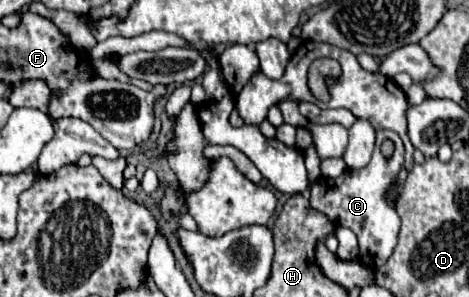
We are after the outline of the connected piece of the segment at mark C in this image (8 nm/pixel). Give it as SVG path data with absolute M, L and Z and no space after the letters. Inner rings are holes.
M376 131L376 149L372 155L372 161L360 169L360 171L344 171L340 177L336 179L326 179L320 177L314 185L312 185L312 195L310 195L310 207L314 211L324 213L332 223L336 225L344 225L350 227L356 237L358 237L358 259L370 267L370 269L380 269L390 255L394 253L394 247L398 243L398 231L400 231L400 217L398 213L386 203L384 193L386 187L390 187L390 183L396 179L400 167L404 163L404 145L402 139L394 133L394 131ZM384 139L392 139L394 141L394 155L392 159L384 159L380 153L380 145Z

